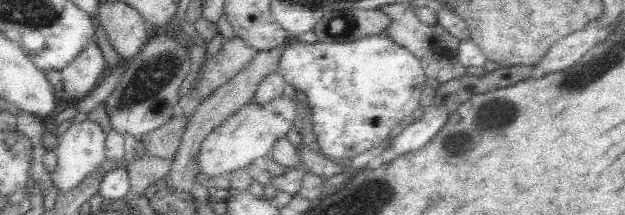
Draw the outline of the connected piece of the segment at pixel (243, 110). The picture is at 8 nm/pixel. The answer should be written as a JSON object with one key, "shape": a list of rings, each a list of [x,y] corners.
{"shape":[[[281,94],[267,102],[257,102],[254,98],[245,102],[237,112],[225,118],[215,130],[212,130],[201,143],[196,157],[196,172],[198,169],[209,177],[229,175],[235,170],[247,167],[252,163],[269,156],[273,144],[279,138],[294,128],[298,119],[298,104],[301,103],[295,95]]]}

